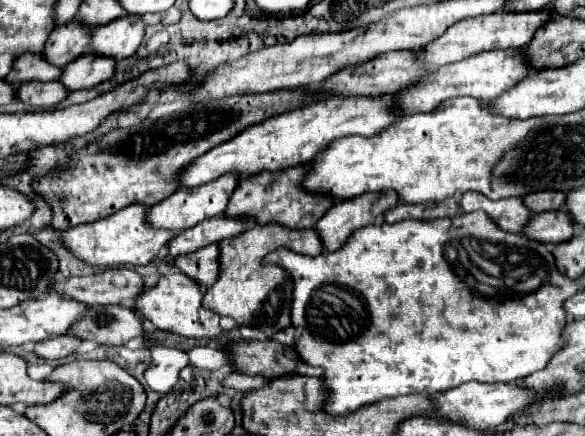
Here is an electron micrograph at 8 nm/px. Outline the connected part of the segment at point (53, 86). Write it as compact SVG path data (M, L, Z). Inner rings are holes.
M23 83L17 91L17 99L31 105L31 107L51 107L61 103L69 91L61 87L61 83Z

